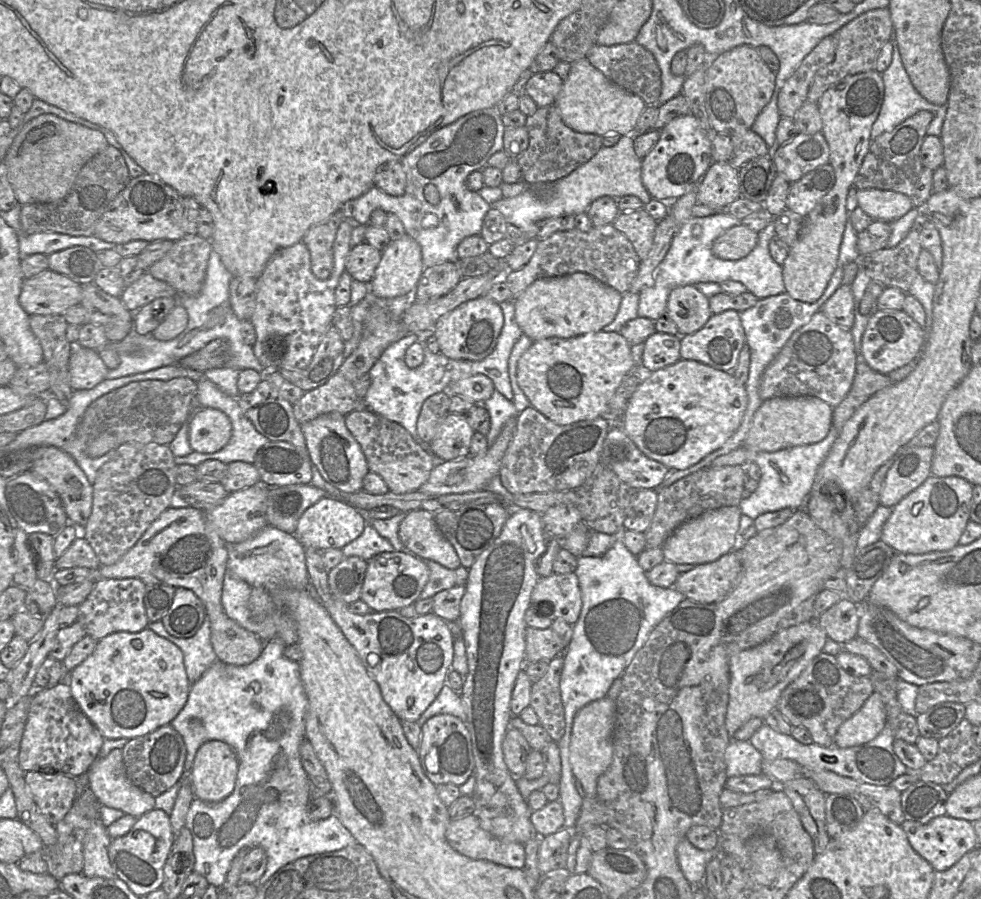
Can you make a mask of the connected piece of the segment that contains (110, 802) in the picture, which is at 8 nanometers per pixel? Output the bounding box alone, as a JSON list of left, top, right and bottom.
[87,748,155,817]

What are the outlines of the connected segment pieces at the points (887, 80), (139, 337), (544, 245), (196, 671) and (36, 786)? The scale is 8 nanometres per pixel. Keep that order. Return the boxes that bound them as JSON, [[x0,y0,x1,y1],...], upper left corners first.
[[870,30,947,141],[106,250,264,379],[502,224,640,300],[147,616,218,683],[25,772,79,825]]

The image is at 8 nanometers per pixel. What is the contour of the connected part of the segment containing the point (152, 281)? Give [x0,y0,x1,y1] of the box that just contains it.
[120,271,177,312]

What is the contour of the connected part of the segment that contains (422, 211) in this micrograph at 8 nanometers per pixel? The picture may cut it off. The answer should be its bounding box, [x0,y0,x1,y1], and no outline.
[347,107,505,268]

